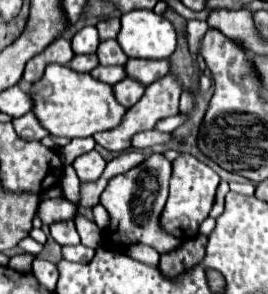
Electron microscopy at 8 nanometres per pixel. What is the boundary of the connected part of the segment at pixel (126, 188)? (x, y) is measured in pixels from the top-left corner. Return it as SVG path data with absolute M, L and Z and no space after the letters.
M151 153L145 163L139 163L137 167L129 169L123 175L117 175L109 181L107 189L101 195L101 205L109 211L109 225L105 227L103 243L109 249L121 251L127 249L129 245L143 243L153 249L157 249L161 255L165 251L173 251L173 247L179 247L183 239L171 237L163 227L161 227L161 213L167 203L167 193L169 193L169 179L171 179L171 161L165 159L163 153Z

